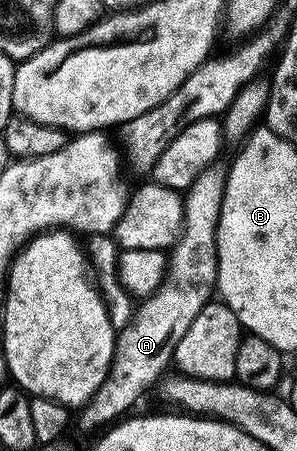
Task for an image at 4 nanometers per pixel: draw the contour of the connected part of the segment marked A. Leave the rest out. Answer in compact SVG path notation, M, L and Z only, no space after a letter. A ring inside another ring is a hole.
M217 166L204 167L184 192L185 222L181 224L181 234L177 236L167 259L167 281L162 282L138 306L141 308L137 316L122 331L120 328L115 339L113 363L109 366L109 378L80 408L83 426L101 427L104 423L110 424L126 416L127 411L140 401L141 394L166 374L165 366L173 363L173 351L183 333L187 333L187 325L191 325L199 309L214 298L217 285L217 222L221 216L227 174L224 166Z

